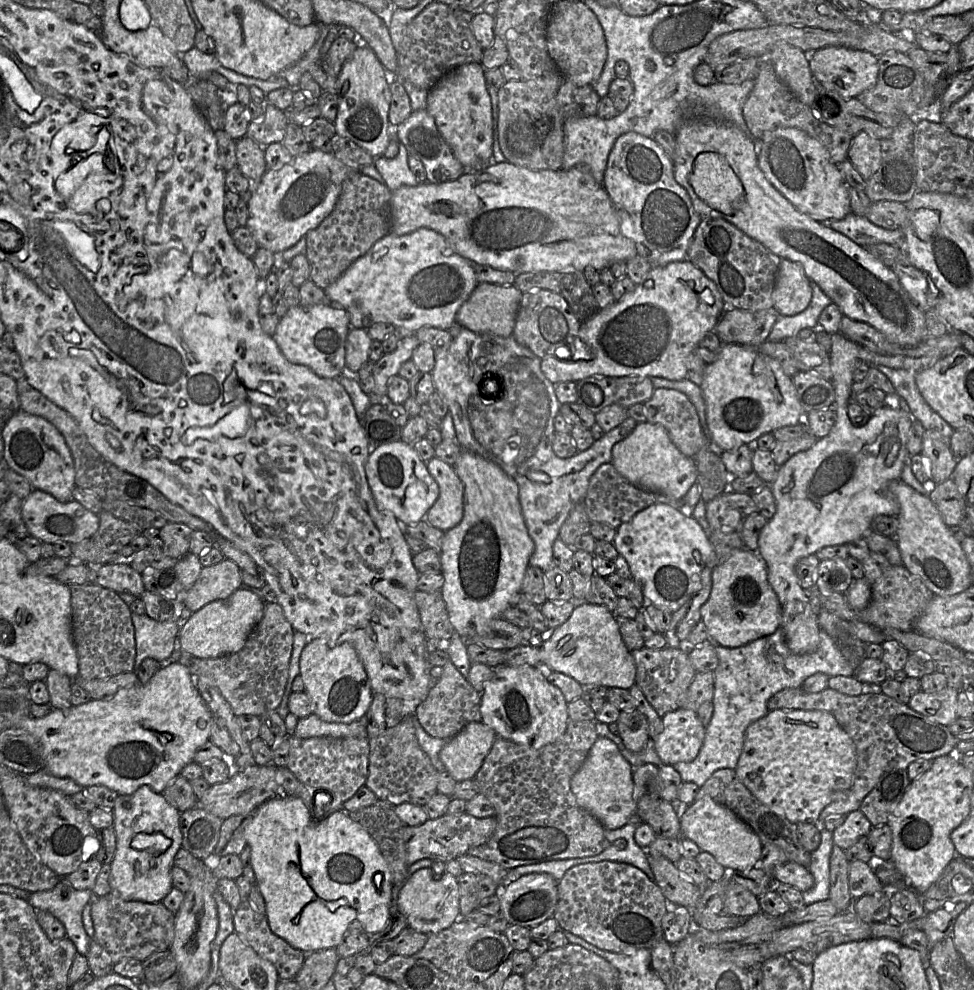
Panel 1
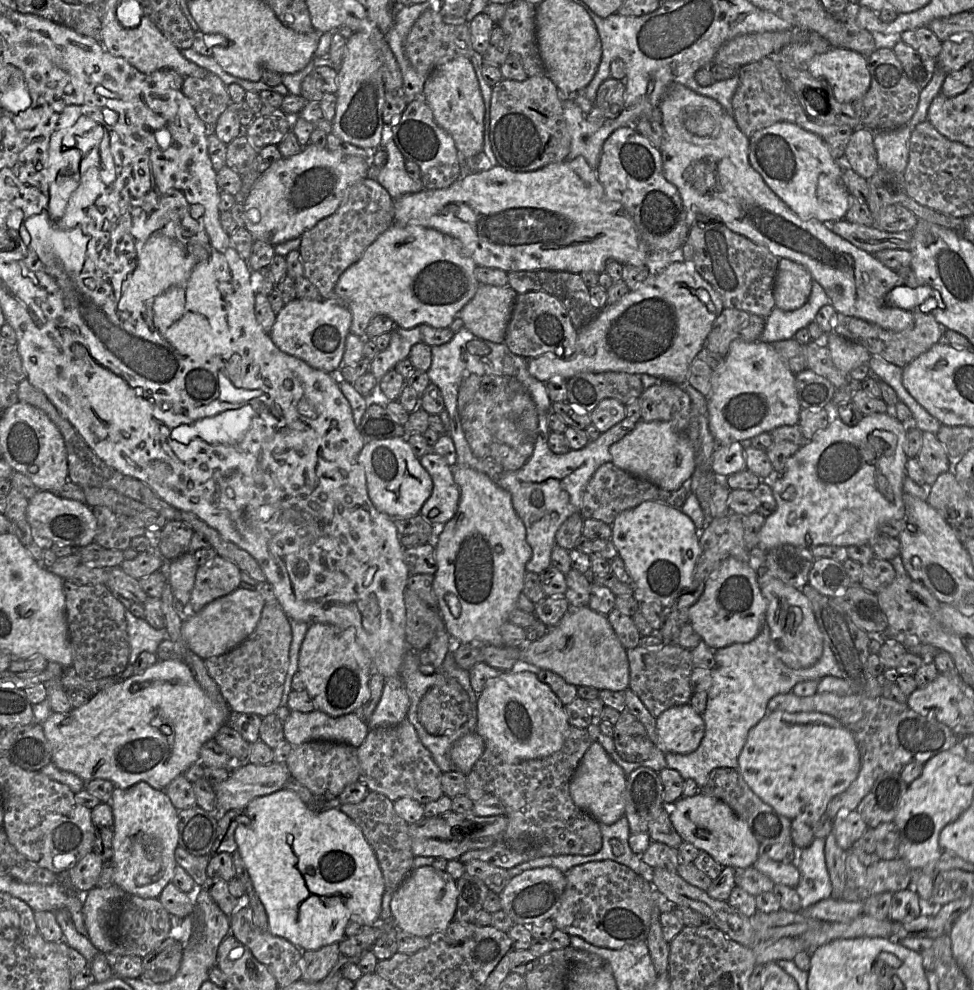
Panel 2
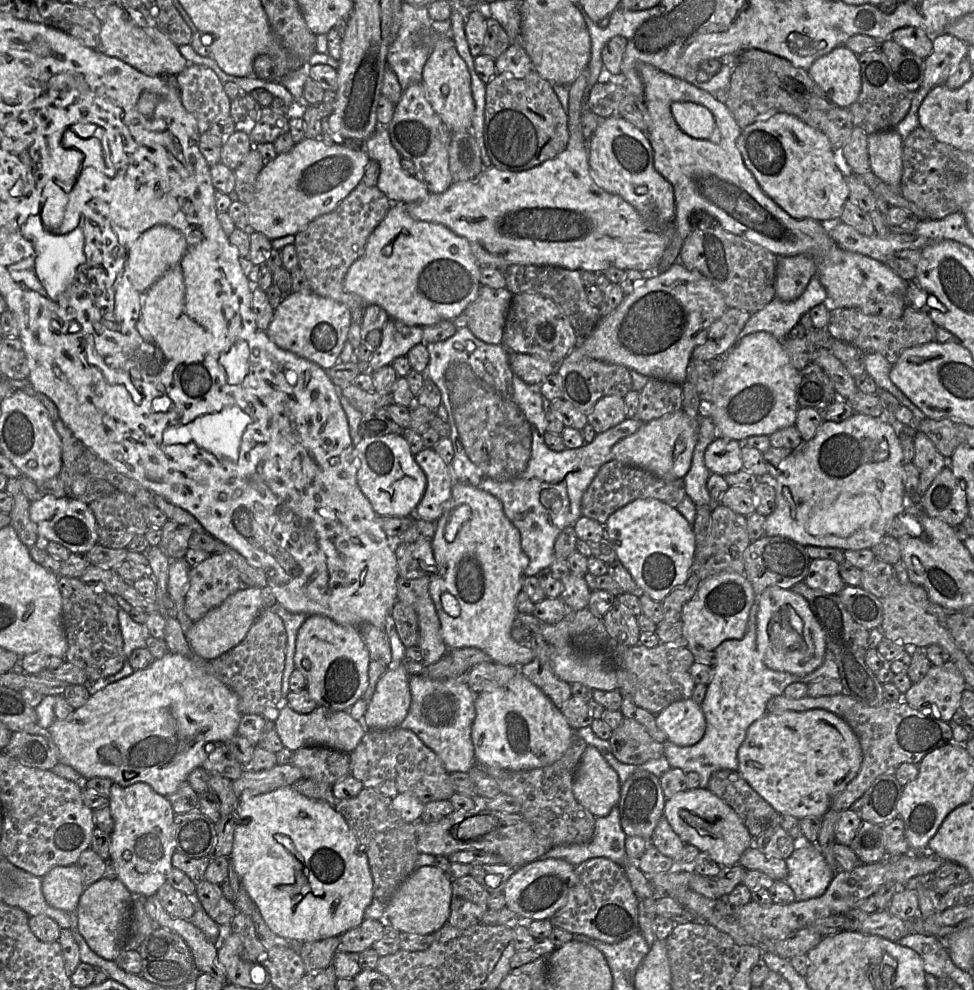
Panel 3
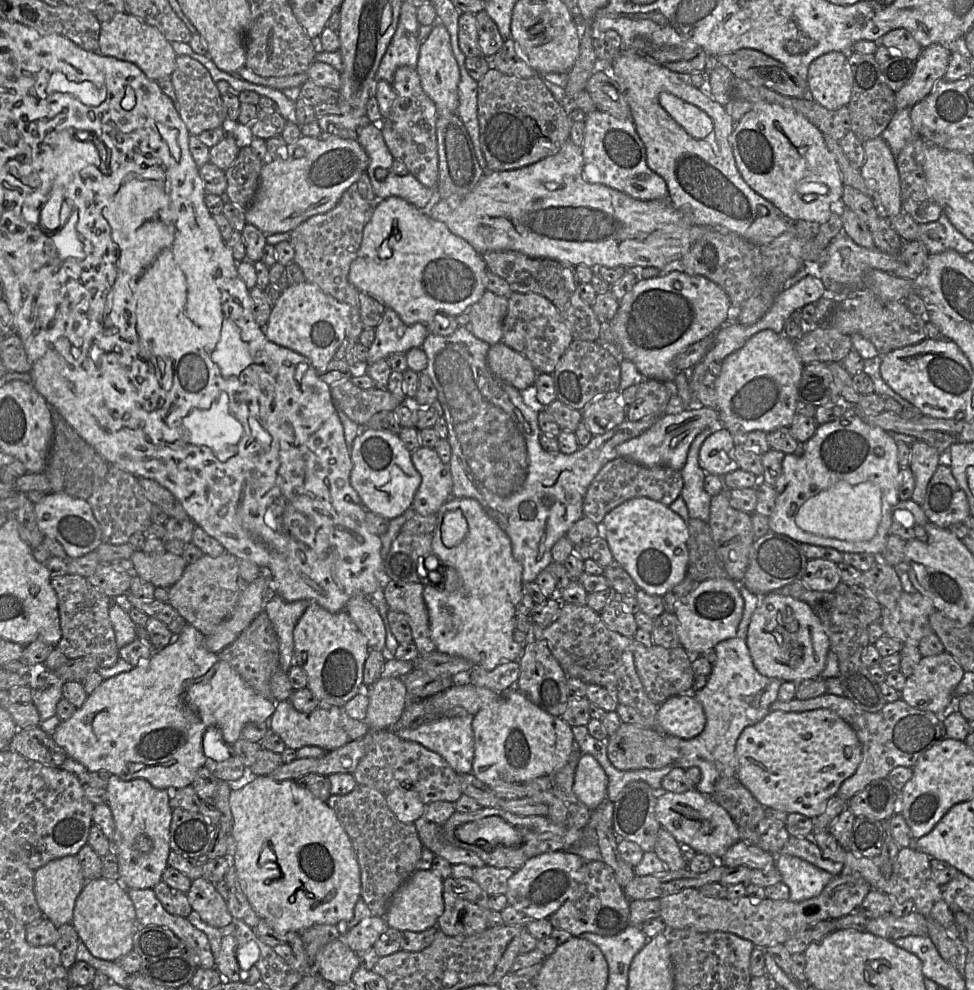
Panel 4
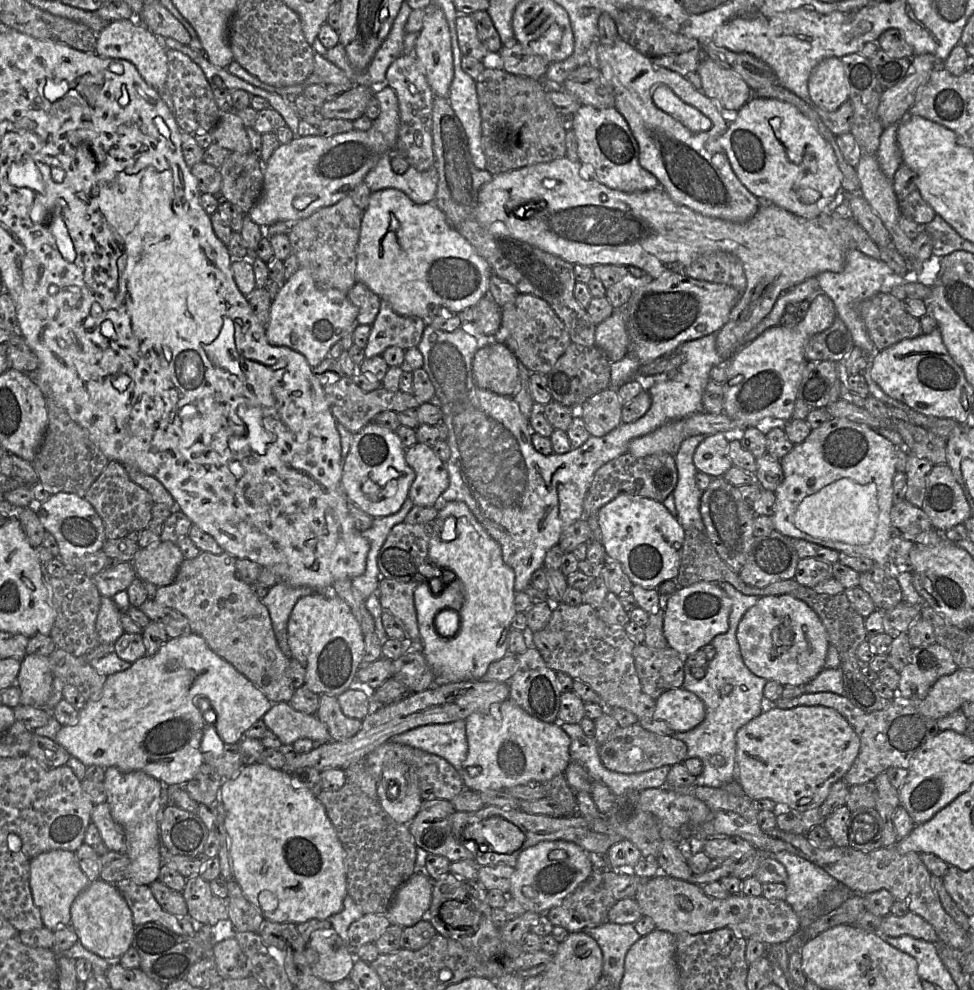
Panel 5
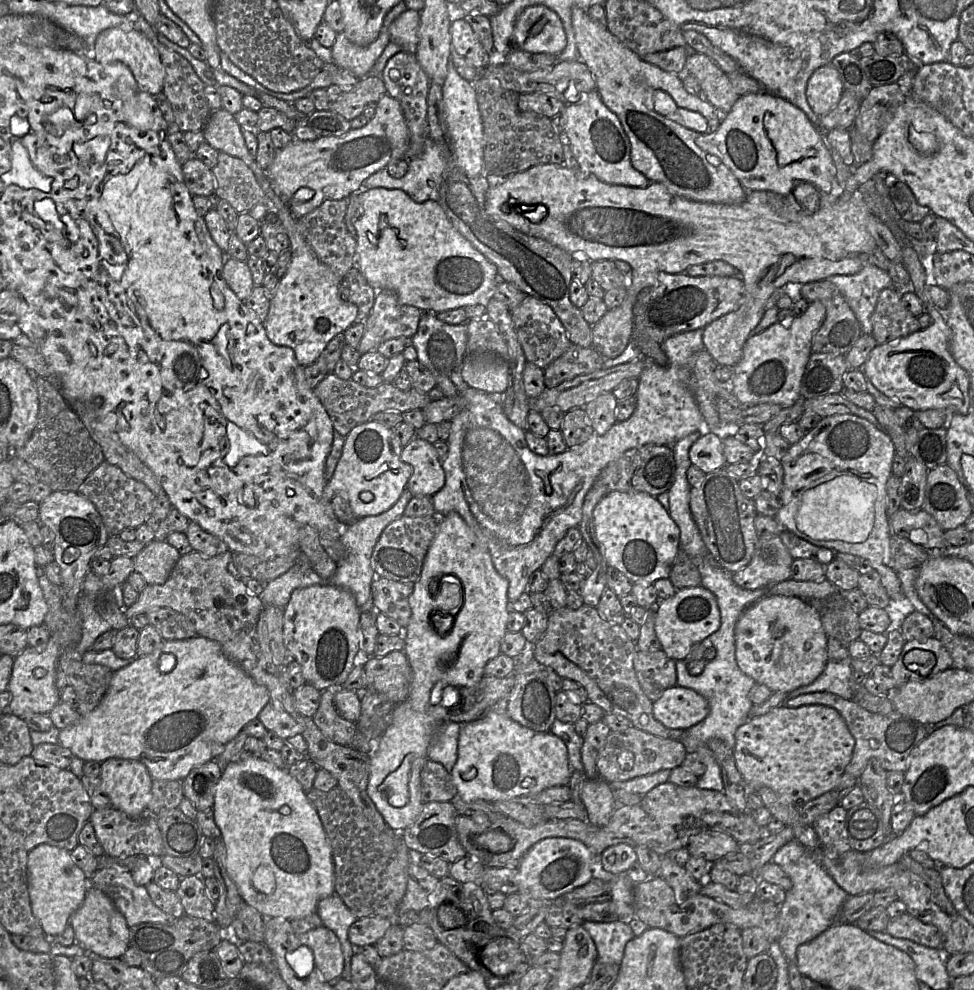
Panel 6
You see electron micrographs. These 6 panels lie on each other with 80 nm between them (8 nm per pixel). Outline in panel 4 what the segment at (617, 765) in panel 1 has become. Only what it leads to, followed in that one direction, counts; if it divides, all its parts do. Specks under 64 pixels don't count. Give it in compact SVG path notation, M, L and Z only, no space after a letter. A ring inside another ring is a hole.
M582 754L575 771L573 791L584 805L594 811L607 798L608 779L599 762Z

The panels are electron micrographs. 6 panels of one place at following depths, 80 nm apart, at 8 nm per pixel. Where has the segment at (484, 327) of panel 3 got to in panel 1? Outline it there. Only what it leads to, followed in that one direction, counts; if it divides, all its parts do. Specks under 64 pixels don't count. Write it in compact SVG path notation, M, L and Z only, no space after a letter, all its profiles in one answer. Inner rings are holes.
M478 283L470 297L463 303L455 316L455 321L463 328L478 334L501 337L512 335L523 293L514 285L501 286L490 283Z

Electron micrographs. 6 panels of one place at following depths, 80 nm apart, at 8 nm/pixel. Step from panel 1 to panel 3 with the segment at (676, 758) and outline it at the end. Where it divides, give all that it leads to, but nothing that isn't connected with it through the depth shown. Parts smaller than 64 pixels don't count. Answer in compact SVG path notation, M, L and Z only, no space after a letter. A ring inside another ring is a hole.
M692 698L671 703L655 715L657 727L666 734L667 740L678 746L692 746L698 743L705 734L706 720L702 708Z

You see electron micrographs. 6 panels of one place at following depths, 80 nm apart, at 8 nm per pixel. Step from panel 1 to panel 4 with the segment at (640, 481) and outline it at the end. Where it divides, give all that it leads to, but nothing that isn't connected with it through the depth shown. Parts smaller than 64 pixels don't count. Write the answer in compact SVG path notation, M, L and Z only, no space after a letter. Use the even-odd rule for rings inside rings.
M697 406L685 409L675 414L662 415L651 427L639 436L618 445L616 450L619 457L630 459L647 467L668 466L681 471L686 463L688 451L695 437L709 427L724 428L720 424L719 413L716 409Z

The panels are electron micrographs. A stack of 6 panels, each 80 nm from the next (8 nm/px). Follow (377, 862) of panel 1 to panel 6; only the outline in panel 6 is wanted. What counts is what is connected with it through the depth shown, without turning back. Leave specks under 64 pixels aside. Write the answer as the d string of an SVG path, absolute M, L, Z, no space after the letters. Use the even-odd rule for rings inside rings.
M243 757L224 766L215 787L214 815L227 850L227 870L243 901L263 917L286 920L304 918L316 912L318 902L334 891L334 866L331 847L319 816L306 797L302 785L287 769L280 769L259 757ZM260 865L268 866L275 876L272 894L257 892L252 876Z

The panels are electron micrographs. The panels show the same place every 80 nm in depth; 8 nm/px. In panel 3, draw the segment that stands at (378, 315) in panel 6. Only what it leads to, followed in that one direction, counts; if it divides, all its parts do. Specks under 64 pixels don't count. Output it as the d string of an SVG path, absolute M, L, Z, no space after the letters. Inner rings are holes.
M389 318L381 331L381 344L374 350L373 356L369 361L370 371L365 374L372 374L373 371L384 366L391 365L400 356L407 356L409 350L417 344L423 343L423 327L407 326L403 322Z

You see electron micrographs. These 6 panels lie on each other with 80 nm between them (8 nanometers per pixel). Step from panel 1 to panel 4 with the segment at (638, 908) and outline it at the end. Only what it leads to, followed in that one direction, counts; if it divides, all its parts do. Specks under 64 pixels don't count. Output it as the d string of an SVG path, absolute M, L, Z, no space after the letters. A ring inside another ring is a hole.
M590 861L585 862L578 872L578 886L573 895L549 920L554 928L566 930L572 936L580 936L586 932L614 936L630 925L629 906L630 900L617 882L613 869L603 861Z

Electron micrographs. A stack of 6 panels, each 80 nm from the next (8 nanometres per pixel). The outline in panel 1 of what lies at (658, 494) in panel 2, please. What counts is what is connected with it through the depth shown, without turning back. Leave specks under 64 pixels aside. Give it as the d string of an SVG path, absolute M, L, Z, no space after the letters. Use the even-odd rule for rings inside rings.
M611 463L599 466L591 476L584 498L586 512L591 522L605 523L617 529L628 522L638 512L654 504L666 504L680 510L685 516L691 517L692 507L685 505L683 498L676 499L669 496L642 490L626 480Z

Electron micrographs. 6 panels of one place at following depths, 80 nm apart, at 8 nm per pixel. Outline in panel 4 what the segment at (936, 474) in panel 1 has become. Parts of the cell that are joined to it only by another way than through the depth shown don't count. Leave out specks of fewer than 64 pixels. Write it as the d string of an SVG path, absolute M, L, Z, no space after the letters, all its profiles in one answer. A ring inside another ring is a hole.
M916 440L911 445L911 458L909 469L915 479L915 488L911 500L922 505L927 486L940 464L938 450L924 441Z

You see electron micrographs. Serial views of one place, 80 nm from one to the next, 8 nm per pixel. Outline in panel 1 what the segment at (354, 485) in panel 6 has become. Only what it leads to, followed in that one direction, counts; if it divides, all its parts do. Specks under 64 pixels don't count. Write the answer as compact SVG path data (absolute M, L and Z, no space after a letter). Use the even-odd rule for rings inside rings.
M403 440L372 448L365 465L372 495L382 511L392 514L402 526L425 519L427 512L439 496L437 482L412 445Z

